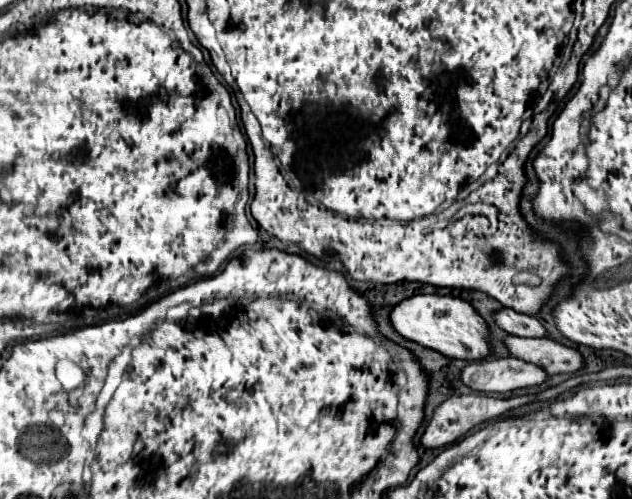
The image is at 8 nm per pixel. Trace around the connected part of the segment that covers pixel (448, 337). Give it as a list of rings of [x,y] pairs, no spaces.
[[[413,295],[393,307],[393,311],[389,313],[389,323],[401,337],[415,341],[451,359],[475,361],[487,357],[489,353],[485,321],[475,313],[471,303],[459,297]]]

